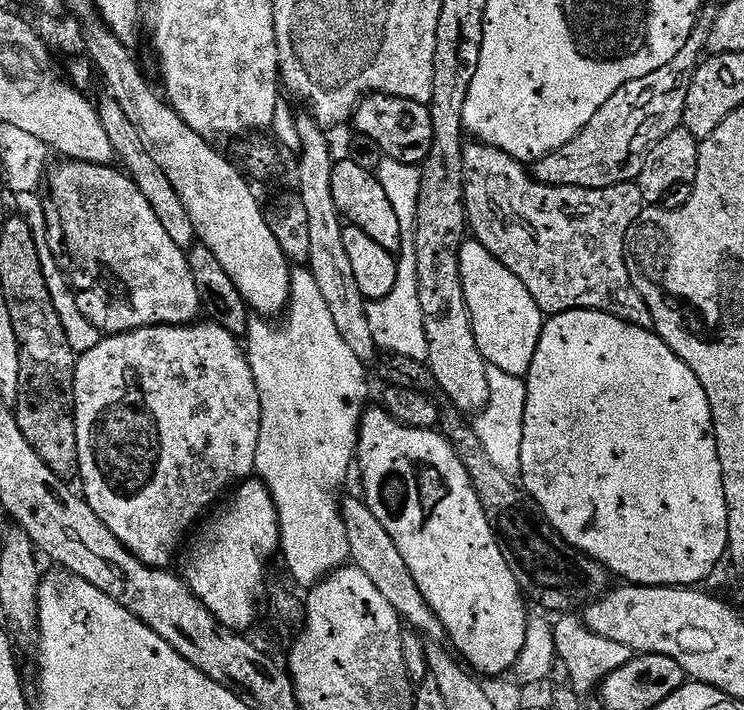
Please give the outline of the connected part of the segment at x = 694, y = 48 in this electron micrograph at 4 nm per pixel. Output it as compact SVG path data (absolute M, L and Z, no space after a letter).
M712 2L705 3L692 31L692 37L688 39L682 50L678 50L678 54L674 54L674 59L666 62L666 66L658 66L658 70L654 70L654 74L646 74L646 78L634 78L630 82L626 82L626 86L622 86L617 92L610 94L610 100L594 114L594 118L590 118L590 122L586 122L586 126L576 137L570 142L566 142L566 146L546 154L541 160L535 161L531 165L530 171L533 178L539 184L562 186L563 188L609 188L639 181L648 151L659 140L666 138L666 134L670 134L674 129L683 125L686 94L690 90L690 82L705 55L710 26L717 11L717 5L712 5Z

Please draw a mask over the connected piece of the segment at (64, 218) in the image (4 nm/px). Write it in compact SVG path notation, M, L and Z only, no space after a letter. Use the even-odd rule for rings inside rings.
M70 159L60 163L64 164L47 173L46 192L52 195L52 204L64 227L64 240L76 251L77 258L100 264L116 280L120 290L114 300L123 306L123 310L114 312L118 314L116 318L120 318L120 328L132 332L155 324L193 323L199 317L196 315L201 315L202 305L185 249L170 242L170 234L166 234L154 210L150 210L150 202L146 202L142 190L138 190L136 183L116 166L84 164Z

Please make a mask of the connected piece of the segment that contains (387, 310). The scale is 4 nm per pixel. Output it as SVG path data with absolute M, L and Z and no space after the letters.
M393 161L392 168L375 169L376 177L382 182L382 190L386 190L386 198L390 198L390 206L394 206L394 214L398 214L400 227L400 251L396 262L396 281L394 290L386 294L386 298L374 300L368 304L368 321L370 334L374 334L377 349L385 353L406 354L406 358L421 359L422 356L422 302L418 302L418 266L414 254L414 230L418 214L418 198L420 197L420 168L414 164Z

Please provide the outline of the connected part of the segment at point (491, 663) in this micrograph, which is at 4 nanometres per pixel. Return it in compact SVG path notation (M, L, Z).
M383 406L369 407L360 418L355 459L358 461L358 468L360 464L360 476L364 479L362 496L368 509L374 514L374 518L378 518L378 522L382 522L382 526L386 526L386 534L394 538L394 546L398 546L398 554L402 554L406 566L410 566L410 574L414 574L414 582L418 590L422 590L422 598L426 598L430 610L434 610L438 622L442 622L447 643L454 649L455 655L473 673L481 677L500 676L503 672L511 673L515 669L518 654L522 652L522 645L525 642L526 626L530 619L530 611L528 612L527 608L529 605L526 603L524 593L520 591L520 583L514 578L510 566L506 566L506 558L502 558L502 550L498 546L495 534L490 530L490 522L486 522L482 502L478 502L478 494L474 494L470 474L466 474L466 466L462 466L452 443L439 431L431 428L409 428L397 421Z

